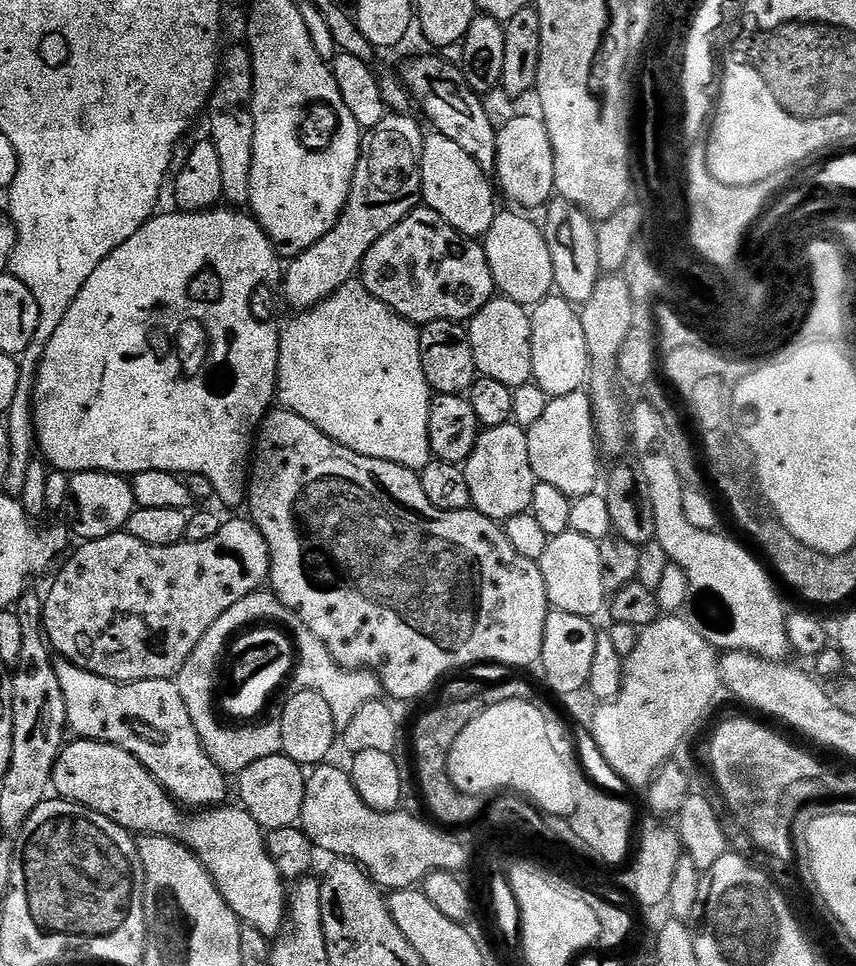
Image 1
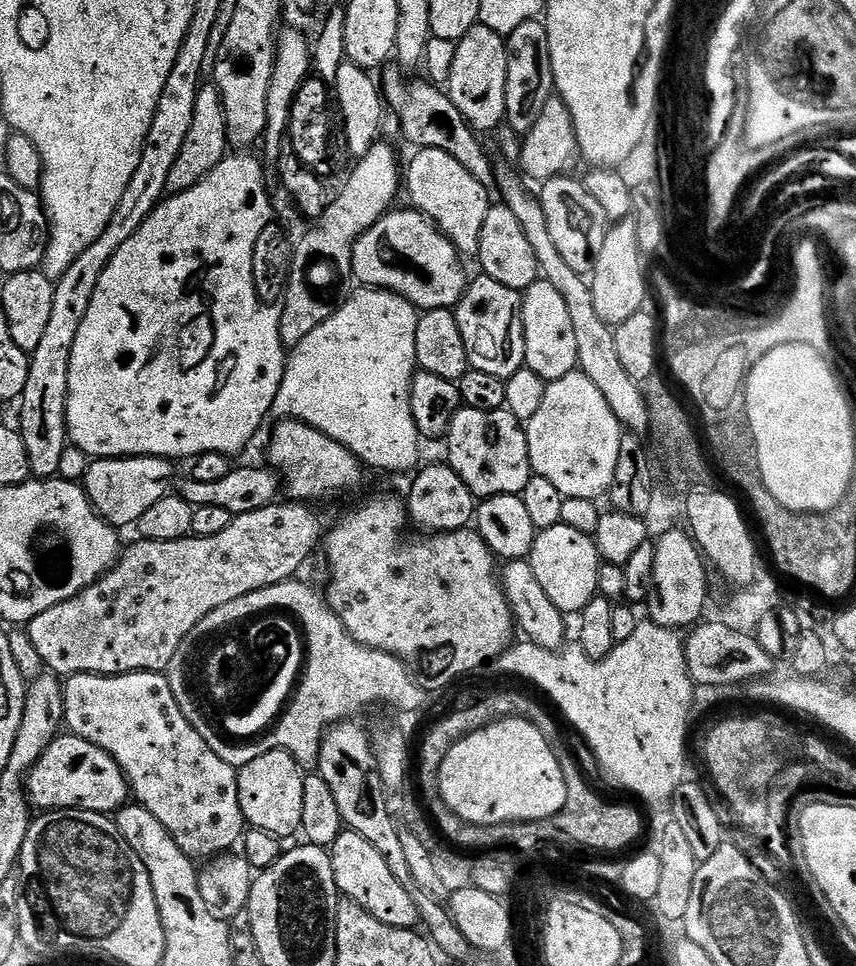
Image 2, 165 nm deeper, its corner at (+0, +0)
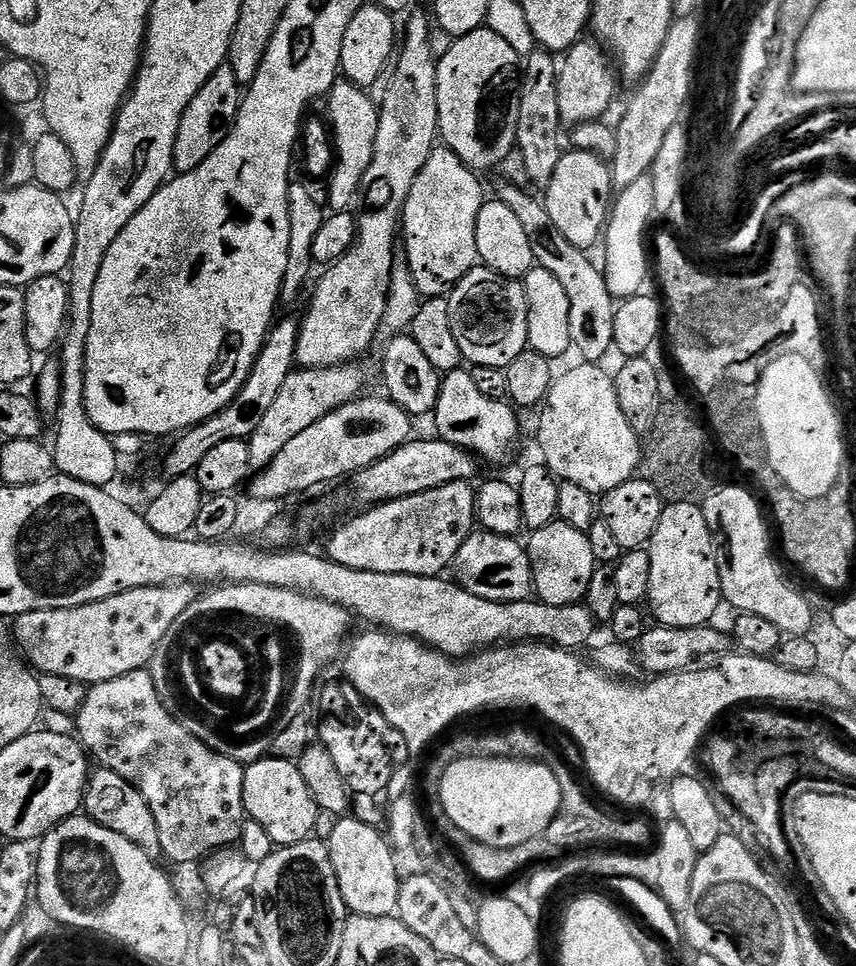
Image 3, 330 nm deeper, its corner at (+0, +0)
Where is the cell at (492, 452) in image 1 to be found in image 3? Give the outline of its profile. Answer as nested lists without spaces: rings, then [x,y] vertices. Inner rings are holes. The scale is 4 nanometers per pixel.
[[[457,370],[447,373],[441,379],[434,413],[435,435],[446,442],[457,444],[481,461],[500,464],[511,454],[516,444],[516,435],[520,432],[520,420],[516,415],[517,409],[511,403],[486,398],[486,394],[480,393],[471,371]]]

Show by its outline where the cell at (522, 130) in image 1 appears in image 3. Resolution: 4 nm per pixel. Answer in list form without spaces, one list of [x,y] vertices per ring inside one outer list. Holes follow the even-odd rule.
[[[581,38],[559,61],[556,74],[558,114],[564,125],[575,126],[604,120],[607,117],[608,107],[611,106],[612,99],[616,96],[616,80],[618,81],[617,73],[613,65],[612,68],[608,65],[607,59],[609,60],[609,57],[605,49],[595,39]]]

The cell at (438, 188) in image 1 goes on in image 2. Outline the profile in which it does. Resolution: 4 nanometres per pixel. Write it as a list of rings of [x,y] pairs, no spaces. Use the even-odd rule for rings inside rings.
[[[422,148],[415,155],[406,164],[406,196],[408,192],[412,199],[411,207],[435,224],[461,257],[479,257],[482,222],[486,222],[490,207],[489,189],[484,188],[482,182],[477,182],[462,162],[450,158],[446,150]]]

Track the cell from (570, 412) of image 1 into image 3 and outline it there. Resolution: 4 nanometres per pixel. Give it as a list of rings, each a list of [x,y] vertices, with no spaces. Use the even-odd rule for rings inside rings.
[[[592,362],[577,363],[577,368],[564,372],[552,381],[548,399],[542,405],[540,416],[540,452],[543,463],[552,471],[557,480],[574,482],[590,490],[592,495],[600,498],[605,492],[622,486],[622,482],[637,475],[641,463],[642,440],[636,431],[626,422],[622,406],[618,406],[618,394],[613,377],[608,376]]]

